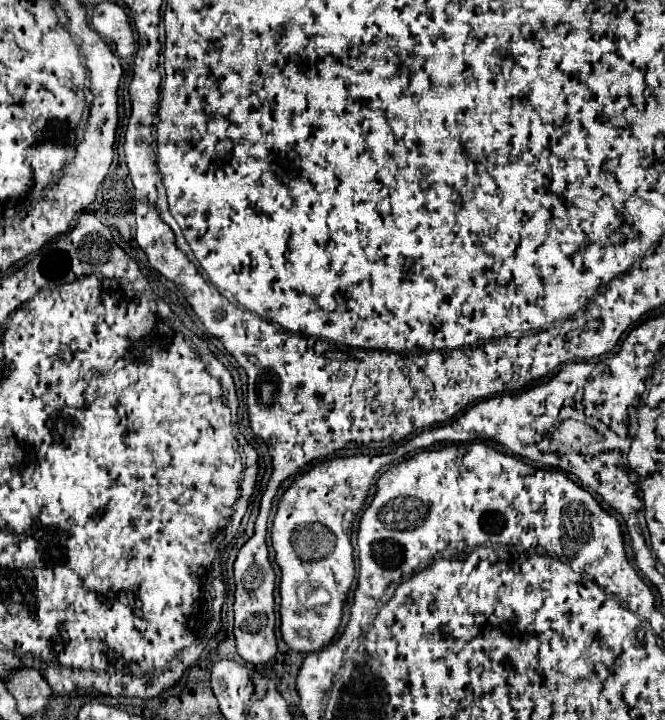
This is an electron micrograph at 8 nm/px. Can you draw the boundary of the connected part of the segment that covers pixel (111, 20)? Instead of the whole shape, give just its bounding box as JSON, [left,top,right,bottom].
[91,1,137,59]

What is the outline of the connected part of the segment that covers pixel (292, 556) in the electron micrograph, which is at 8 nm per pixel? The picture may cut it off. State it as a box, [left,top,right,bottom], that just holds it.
[271,421,461,653]

